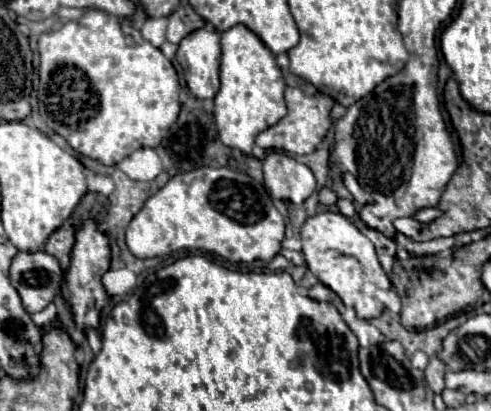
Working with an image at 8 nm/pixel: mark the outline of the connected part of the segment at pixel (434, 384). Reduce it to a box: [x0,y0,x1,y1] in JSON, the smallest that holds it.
[425,355,447,393]

